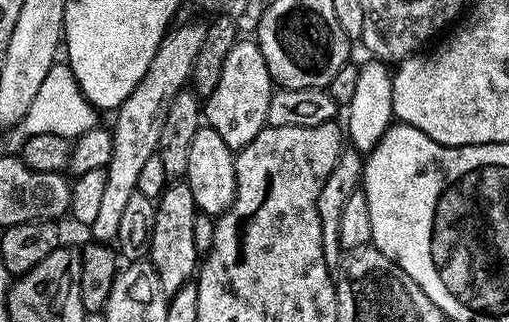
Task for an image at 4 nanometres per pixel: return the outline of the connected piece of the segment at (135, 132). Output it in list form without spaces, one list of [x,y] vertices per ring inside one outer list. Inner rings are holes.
[[[185,23],[178,29],[177,35],[174,33],[166,34],[161,40],[159,49],[153,55],[153,60],[149,68],[143,73],[143,81],[139,81],[139,85],[135,85],[135,89],[131,93],[131,97],[127,97],[127,101],[123,101],[123,105],[117,108],[115,118],[117,120],[111,123],[113,132],[113,148],[111,149],[111,161],[105,167],[107,173],[107,185],[103,192],[100,208],[95,216],[95,221],[91,221],[88,227],[88,234],[91,235],[98,243],[112,244],[116,240],[119,233],[119,221],[123,218],[123,212],[127,205],[127,200],[131,198],[137,191],[139,185],[139,172],[143,170],[145,162],[152,155],[157,154],[157,146],[159,145],[159,133],[163,133],[163,121],[167,121],[167,109],[171,109],[171,101],[180,91],[186,90],[187,84],[190,82],[193,66],[199,57],[199,49],[203,49],[203,41],[209,32],[208,26],[201,23]]]

